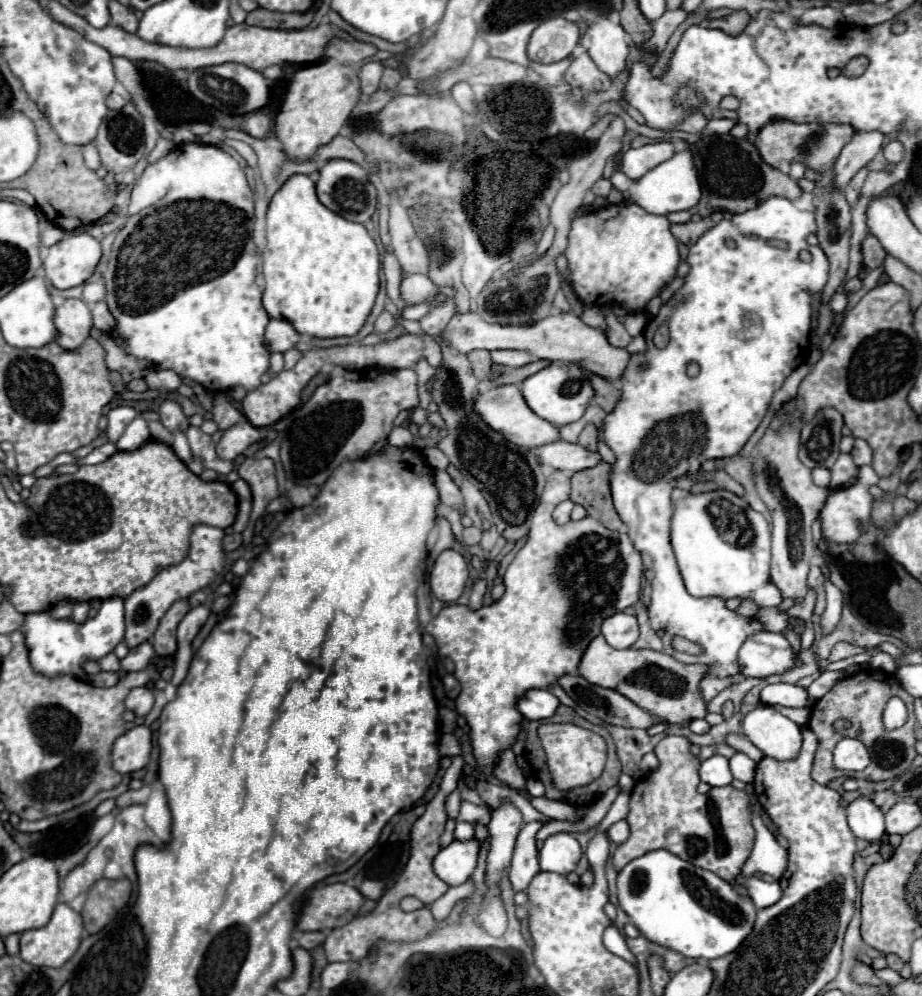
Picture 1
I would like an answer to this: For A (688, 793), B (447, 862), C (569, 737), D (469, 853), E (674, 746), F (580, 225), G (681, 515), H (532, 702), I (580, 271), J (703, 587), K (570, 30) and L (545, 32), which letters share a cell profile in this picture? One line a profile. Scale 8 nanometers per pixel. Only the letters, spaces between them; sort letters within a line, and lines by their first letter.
A E
B D
C
F I
G J
H
K L

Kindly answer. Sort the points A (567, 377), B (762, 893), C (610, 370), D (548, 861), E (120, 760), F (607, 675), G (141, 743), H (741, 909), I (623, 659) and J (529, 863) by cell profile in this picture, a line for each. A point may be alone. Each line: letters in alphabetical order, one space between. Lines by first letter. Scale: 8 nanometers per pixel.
A
B
C
D
E G
F I
H
J

